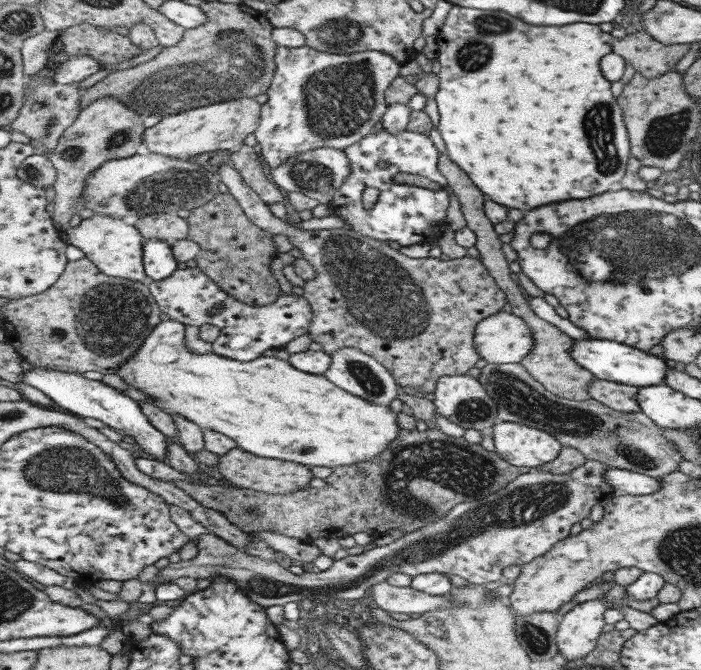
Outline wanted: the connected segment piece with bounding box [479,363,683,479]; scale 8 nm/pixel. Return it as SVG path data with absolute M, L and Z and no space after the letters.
M487 363L480 371L479 381L497 401L502 422L518 422L543 429L557 437L564 447L580 450L588 460L656 479L677 471L679 462L683 462L683 455L664 436L663 429L641 411L617 412L593 398L576 401L559 396L535 379L523 363Z

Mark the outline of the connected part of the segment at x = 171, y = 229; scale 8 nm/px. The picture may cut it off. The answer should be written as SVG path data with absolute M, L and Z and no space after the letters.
M151 213L138 219L135 226L145 240L165 239L174 244L190 236L187 218L181 218L176 213Z

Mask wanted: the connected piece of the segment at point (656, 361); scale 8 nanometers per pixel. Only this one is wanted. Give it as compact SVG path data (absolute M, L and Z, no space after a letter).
M592 338L592 340L576 340L573 346L573 357L575 361L587 368L587 370L595 373L595 378L607 380L617 384L625 384L627 386L643 388L643 386L657 386L663 384L665 378L665 368L669 367L669 363L662 357L657 357L631 348L630 345L621 344L614 340L601 340Z

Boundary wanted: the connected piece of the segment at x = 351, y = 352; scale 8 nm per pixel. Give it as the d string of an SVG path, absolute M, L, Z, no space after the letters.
M343 347L331 355L333 364L325 375L329 380L334 381L336 385L379 405L389 405L397 398L399 384L397 384L391 371L374 356L355 347Z

